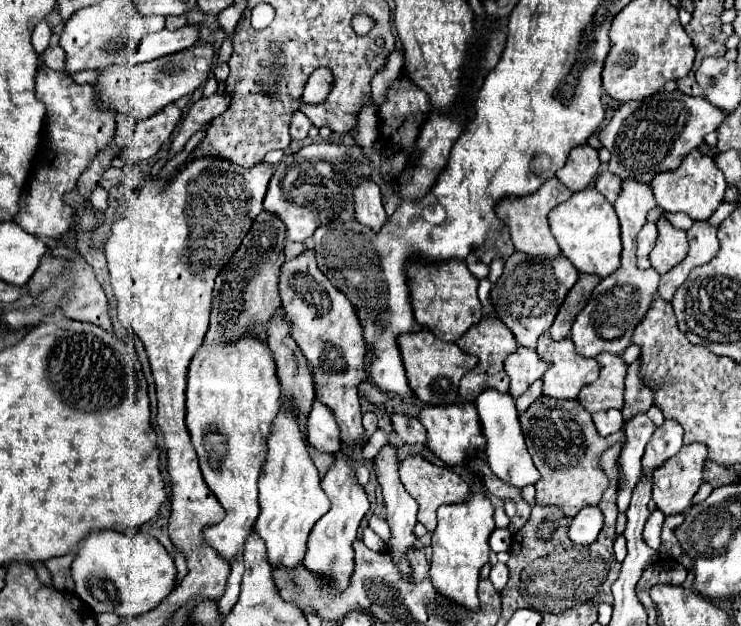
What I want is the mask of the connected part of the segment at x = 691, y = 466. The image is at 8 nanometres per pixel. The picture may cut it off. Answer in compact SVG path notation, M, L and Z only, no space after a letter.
M691 443L691 445L683 445L677 455L669 457L661 467L657 467L653 471L653 493L651 493L651 497L657 503L657 509L663 511L663 515L677 515L689 507L693 495L701 487L705 461L707 461L707 447L701 443Z

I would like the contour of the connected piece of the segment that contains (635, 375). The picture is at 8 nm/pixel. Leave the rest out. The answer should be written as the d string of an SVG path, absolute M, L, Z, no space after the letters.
M639 361L631 363L625 381L625 405L621 409L623 421L629 421L635 413L645 413L653 403L653 391L639 379Z

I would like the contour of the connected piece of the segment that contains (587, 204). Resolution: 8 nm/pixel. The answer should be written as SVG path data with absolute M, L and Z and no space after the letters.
M585 189L573 193L569 201L557 205L549 213L549 225L561 253L575 265L579 273L609 277L621 265L621 233L619 219L611 203L597 189Z

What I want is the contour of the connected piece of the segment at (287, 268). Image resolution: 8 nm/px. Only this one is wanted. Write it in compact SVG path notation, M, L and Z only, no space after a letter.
M313 251L283 263L279 293L285 309L285 319L291 321L293 339L309 359L311 375L315 381L315 399L327 405L339 425L341 443L347 447L363 447L363 425L357 385L367 379L365 371L365 339L363 327L351 301L327 281L315 263Z

